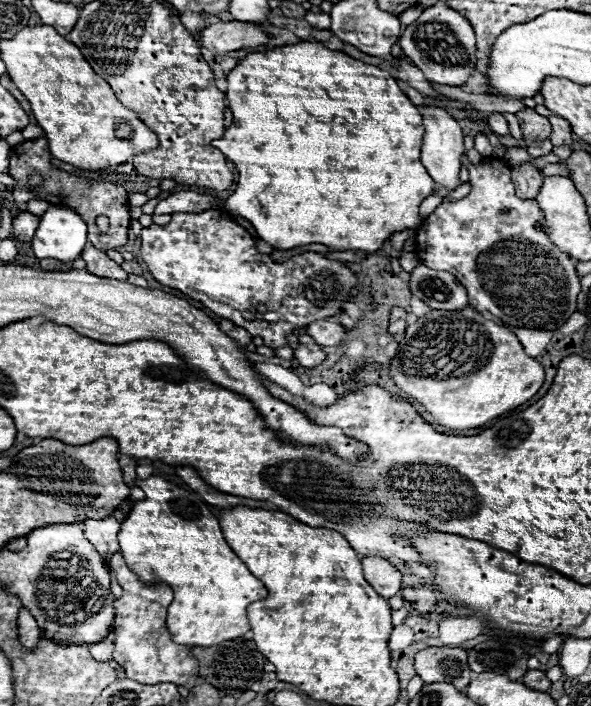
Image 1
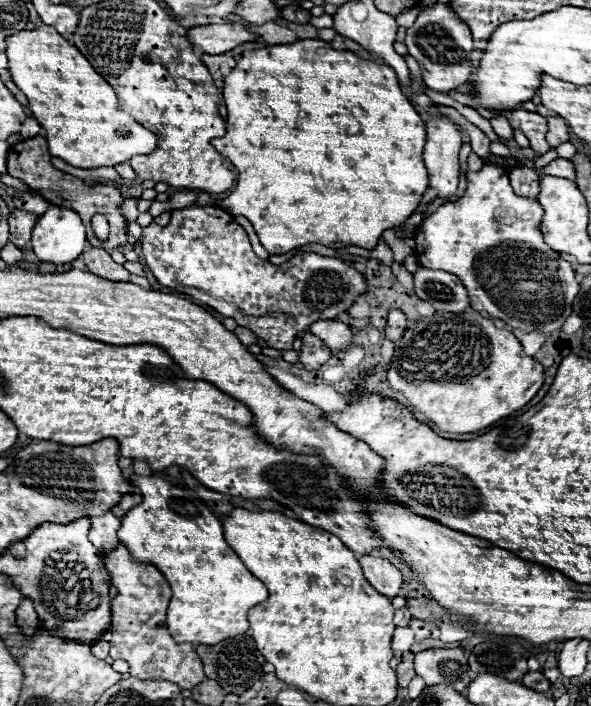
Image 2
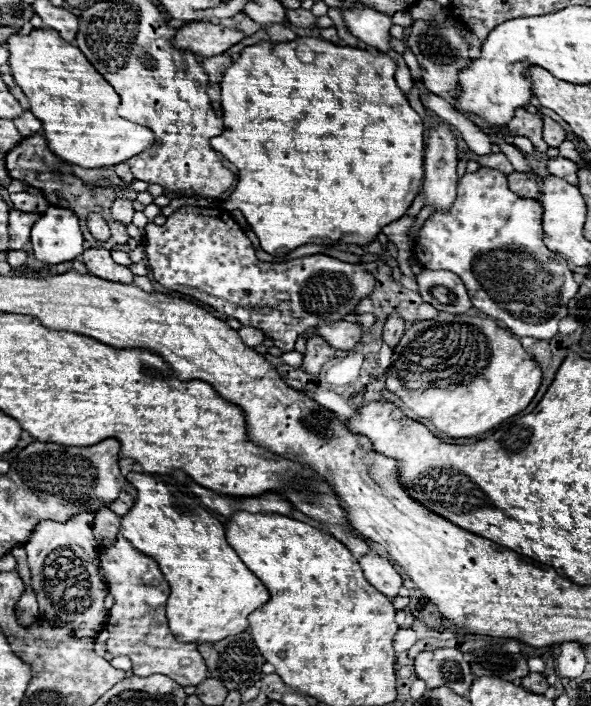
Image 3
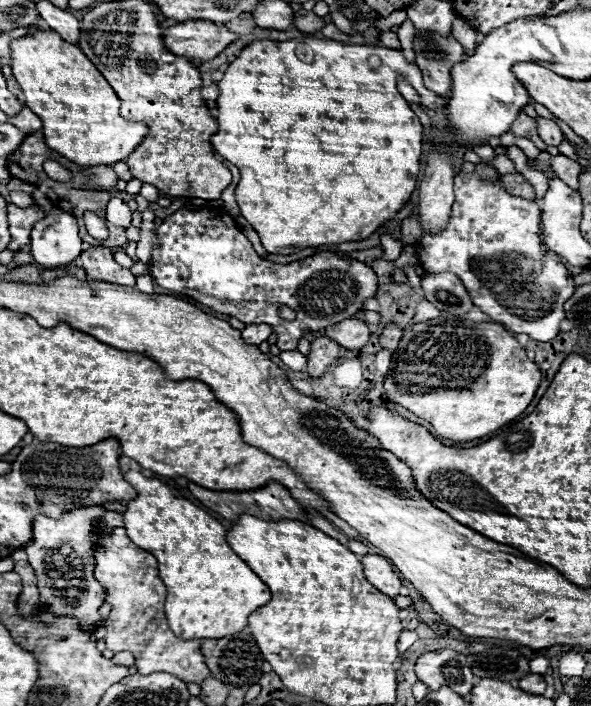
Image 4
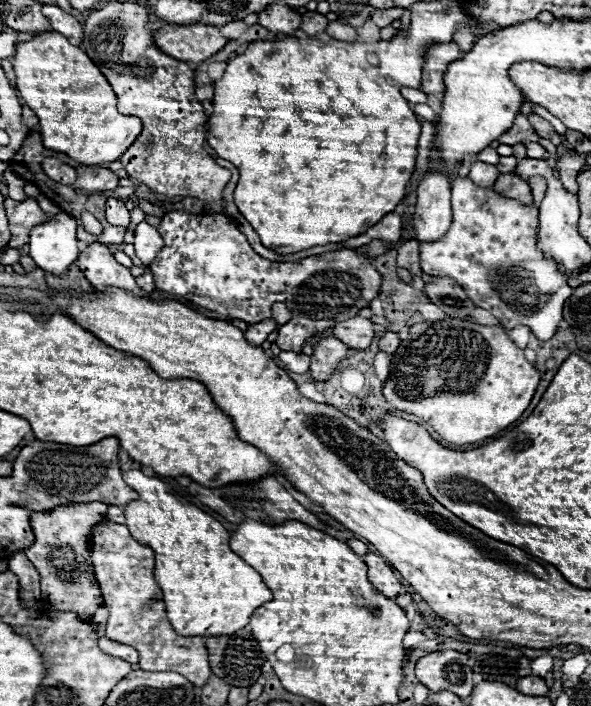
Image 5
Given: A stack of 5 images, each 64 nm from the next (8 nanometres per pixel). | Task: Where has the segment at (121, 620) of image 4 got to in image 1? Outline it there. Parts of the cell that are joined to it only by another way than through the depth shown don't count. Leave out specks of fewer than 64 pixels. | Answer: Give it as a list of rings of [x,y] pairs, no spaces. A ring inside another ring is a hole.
[[[118,552],[110,560],[110,568],[116,572],[116,580],[122,586],[122,596],[114,602],[116,620],[116,650],[114,660],[124,666],[126,676],[140,684],[162,684],[172,682],[184,688],[194,688],[198,684],[198,662],[188,654],[188,646],[178,646],[166,630],[166,610],[172,602],[172,590],[166,584],[148,586],[138,580],[138,576],[126,566],[124,556]]]

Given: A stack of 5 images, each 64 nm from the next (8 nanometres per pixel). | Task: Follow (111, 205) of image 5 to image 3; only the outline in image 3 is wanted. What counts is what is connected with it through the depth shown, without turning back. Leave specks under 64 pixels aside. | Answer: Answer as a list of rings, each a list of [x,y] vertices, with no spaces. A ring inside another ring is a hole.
[[[118,198],[118,200],[112,204],[112,218],[118,220],[118,222],[130,224],[134,212],[136,212],[136,210],[132,208],[132,200],[128,200],[128,198]]]

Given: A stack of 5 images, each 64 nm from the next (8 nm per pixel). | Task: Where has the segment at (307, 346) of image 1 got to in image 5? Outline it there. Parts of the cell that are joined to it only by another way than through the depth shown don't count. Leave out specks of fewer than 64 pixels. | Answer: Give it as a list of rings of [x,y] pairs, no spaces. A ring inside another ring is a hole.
[[[328,336],[314,344],[314,354],[310,356],[310,376],[314,380],[328,380],[338,362],[342,362],[348,354],[348,346],[338,338]]]

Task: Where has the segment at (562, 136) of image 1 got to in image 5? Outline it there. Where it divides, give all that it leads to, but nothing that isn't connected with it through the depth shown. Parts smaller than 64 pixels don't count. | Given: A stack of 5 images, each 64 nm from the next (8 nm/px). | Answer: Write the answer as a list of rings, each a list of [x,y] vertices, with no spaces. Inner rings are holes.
[[[530,114],[528,116],[528,120],[530,120],[530,124],[534,126],[534,130],[536,130],[536,134],[540,136],[540,138],[546,138],[546,140],[550,140],[552,144],[562,144],[562,136],[554,130],[554,126],[550,124],[550,122],[546,122],[544,118],[540,118],[538,114]]]

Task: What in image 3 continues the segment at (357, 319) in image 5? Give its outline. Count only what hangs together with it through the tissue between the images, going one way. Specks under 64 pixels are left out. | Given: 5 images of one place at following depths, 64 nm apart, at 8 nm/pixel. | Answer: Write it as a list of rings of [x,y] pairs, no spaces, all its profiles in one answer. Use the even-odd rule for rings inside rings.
[[[340,320],[338,324],[318,324],[318,328],[314,330],[336,350],[354,350],[362,336],[362,328],[358,324],[344,320]]]

